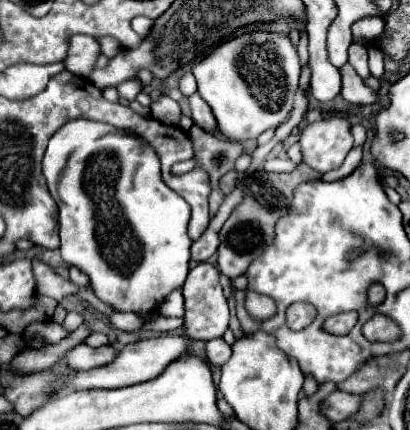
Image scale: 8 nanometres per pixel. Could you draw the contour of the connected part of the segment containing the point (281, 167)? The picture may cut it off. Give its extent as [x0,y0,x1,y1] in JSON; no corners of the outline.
[263,159,297,171]

